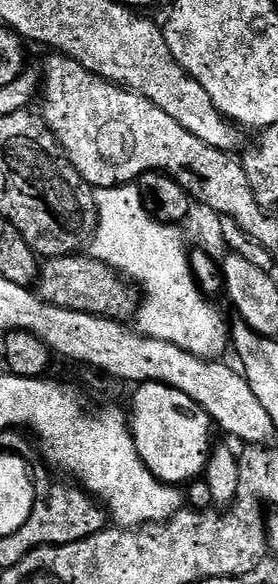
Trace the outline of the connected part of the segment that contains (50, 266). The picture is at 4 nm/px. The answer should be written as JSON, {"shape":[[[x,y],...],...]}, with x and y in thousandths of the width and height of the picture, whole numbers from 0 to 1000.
{"shape":[[[273,433],[212,437],[165,443],[140,455],[137,476],[122,485],[122,500],[137,512],[209,527],[259,529],[263,534],[360,539],[371,546],[453,550],[464,539],[471,545],[504,519],[500,500],[385,450],[324,437],[288,438]]]}

